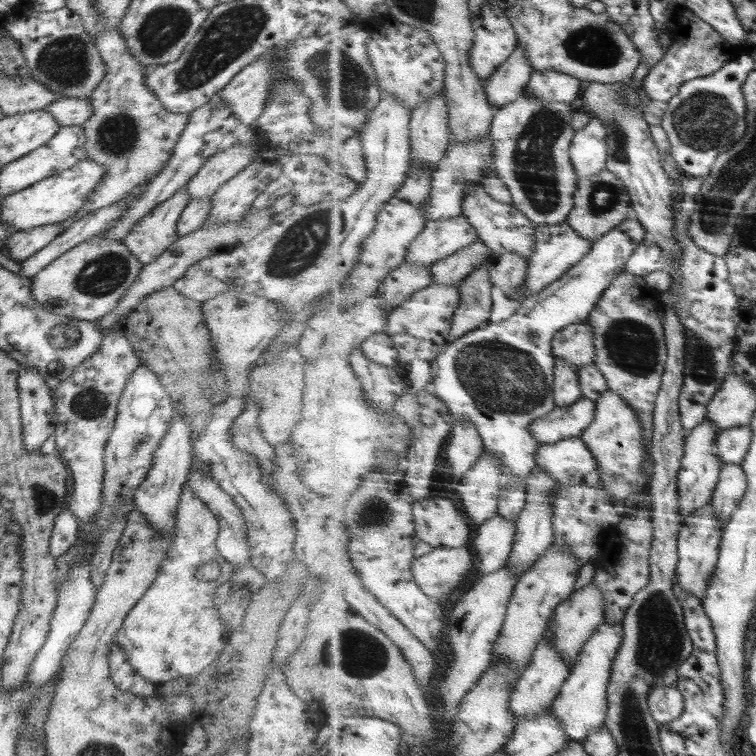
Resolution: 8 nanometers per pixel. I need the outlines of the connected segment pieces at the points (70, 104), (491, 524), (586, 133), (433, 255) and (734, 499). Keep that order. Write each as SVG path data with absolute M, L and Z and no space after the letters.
M60 97L60 100L52 102L52 106L46 106L45 110L61 126L81 126L94 112L91 100L65 97Z
M500 512L479 528L471 543L476 551L478 579L482 579L507 566L518 534L518 525L504 519Z
M594 116L587 128L579 130L573 140L571 155L580 179L600 174L607 168L609 138L604 123Z
M466 216L432 220L409 250L409 262L436 264L480 240L476 227Z
M728 464L723 468L719 487L713 498L714 509L721 526L727 527L740 504L743 503L749 488L748 474L740 464Z

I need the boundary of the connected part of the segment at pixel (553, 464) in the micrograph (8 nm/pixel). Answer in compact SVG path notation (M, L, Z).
M573 437L562 440L557 444L543 444L538 450L536 456L538 467L542 467L544 471L548 471L552 475L552 479L558 481L558 484L566 486L580 486L580 484L588 484L588 486L604 487L602 483L602 473L600 473L600 463L596 461L596 455L592 453L590 447L580 437Z

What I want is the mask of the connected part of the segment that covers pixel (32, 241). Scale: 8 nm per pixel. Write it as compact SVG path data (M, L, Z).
M61 223L36 226L28 230L16 231L12 238L4 242L1 250L12 260L23 261L44 246L48 246L54 238L64 232Z

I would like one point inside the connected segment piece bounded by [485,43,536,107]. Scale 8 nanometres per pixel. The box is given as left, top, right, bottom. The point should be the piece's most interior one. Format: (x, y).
(505, 86)

